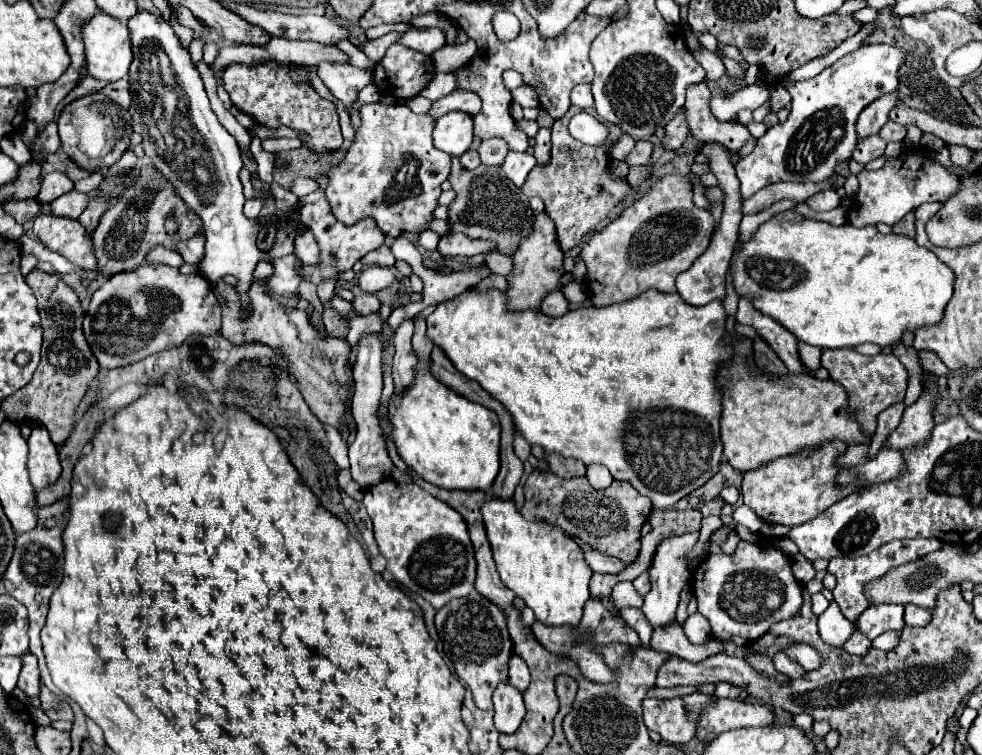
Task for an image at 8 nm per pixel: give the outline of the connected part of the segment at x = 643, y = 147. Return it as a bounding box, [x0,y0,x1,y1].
[624,142,652,166]

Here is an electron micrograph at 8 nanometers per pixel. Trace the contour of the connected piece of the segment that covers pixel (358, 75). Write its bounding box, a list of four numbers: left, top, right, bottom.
[318,62,372,112]

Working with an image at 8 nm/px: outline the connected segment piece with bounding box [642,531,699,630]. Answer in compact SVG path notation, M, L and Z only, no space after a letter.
M699 531L666 538L666 540L660 542L660 546L658 546L658 550L654 554L652 566L648 570L648 574L652 578L652 590L646 594L644 606L642 606L642 614L644 614L644 618L648 620L648 624L654 630L670 626L670 624L676 622L676 606L678 606L678 600L680 600L680 590L688 584L688 578L690 578L690 572L686 568L684 556L696 544L698 538Z

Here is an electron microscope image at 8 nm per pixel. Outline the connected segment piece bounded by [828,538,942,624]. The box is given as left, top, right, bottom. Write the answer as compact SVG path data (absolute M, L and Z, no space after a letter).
M892 540L890 544L884 544L882 548L862 556L862 558L832 558L830 560L830 566L828 566L828 572L836 576L838 580L838 586L834 588L834 602L840 606L842 614L856 624L858 616L870 606L870 600L866 598L864 594L864 588L866 584L870 582L876 582L880 580L884 574L888 574L892 568L898 568L898 566L904 566L908 562L914 562L934 550L940 550L942 548L942 542L940 540Z

